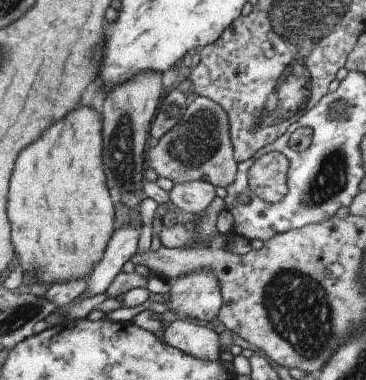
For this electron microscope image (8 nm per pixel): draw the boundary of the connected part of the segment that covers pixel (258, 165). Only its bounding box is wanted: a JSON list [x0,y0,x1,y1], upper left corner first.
[247,152,287,202]

